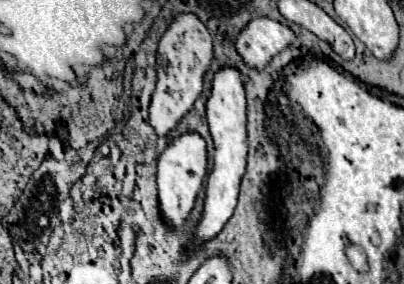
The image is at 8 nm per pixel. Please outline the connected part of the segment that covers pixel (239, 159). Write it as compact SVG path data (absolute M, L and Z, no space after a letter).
M222 67L220 71L214 73L212 79L212 91L206 103L206 115L208 115L208 125L210 125L210 135L214 139L214 169L208 175L208 185L206 185L206 199L204 199L204 211L202 219L198 221L190 247L184 247L184 253L190 255L194 251L202 251L208 241L212 241L224 225L230 221L236 203L238 203L238 187L240 179L246 173L246 157L248 157L248 147L246 147L246 93L244 93L244 83L242 75L236 67Z

